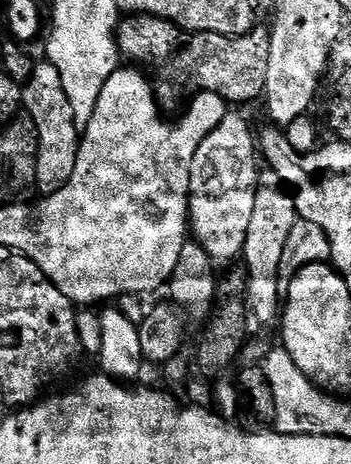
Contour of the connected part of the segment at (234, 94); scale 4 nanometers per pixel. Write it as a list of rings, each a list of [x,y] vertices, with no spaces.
[[[256,26],[251,32],[243,32],[240,36],[221,36],[207,32],[187,35],[174,60],[179,86],[220,94],[220,98],[231,105],[246,104],[257,96],[259,99],[265,93],[268,82],[270,49],[270,28],[262,27]]]

